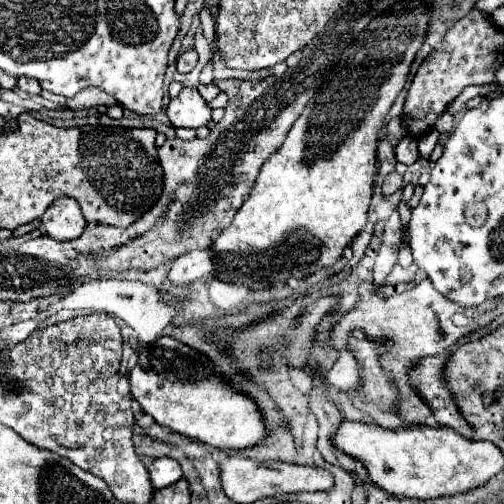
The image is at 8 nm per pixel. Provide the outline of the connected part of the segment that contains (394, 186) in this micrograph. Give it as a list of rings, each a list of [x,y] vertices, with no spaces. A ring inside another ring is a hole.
[[[393,171],[393,173],[389,173],[389,175],[385,177],[385,181],[383,181],[383,195],[389,197],[389,195],[397,193],[401,187],[403,187],[403,177],[401,177],[397,171]]]

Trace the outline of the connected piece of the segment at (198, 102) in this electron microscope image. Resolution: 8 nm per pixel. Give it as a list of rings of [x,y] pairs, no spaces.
[[[181,89],[167,105],[167,117],[173,127],[191,127],[211,123],[211,107],[195,89]]]

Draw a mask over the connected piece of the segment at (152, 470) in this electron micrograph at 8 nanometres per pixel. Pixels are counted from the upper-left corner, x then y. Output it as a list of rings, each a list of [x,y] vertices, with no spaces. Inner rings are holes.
[[[159,457],[149,467],[149,479],[153,489],[163,489],[181,479],[181,467],[171,457]]]

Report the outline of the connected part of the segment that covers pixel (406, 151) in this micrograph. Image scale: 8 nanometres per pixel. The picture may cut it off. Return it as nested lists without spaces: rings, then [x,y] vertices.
[[[406,135],[396,146],[395,156],[398,162],[407,166],[412,165],[419,158],[418,139]]]

